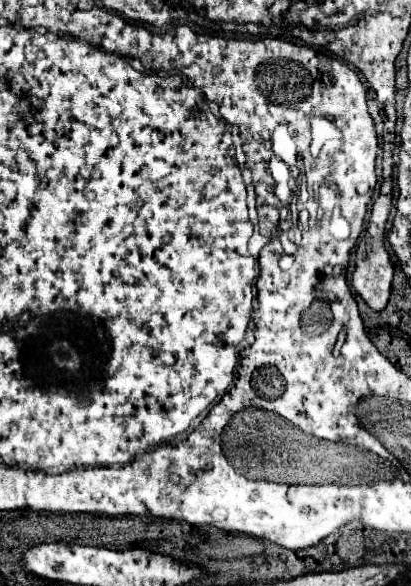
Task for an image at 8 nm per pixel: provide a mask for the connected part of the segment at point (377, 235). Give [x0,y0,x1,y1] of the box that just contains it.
[351,161,393,311]

